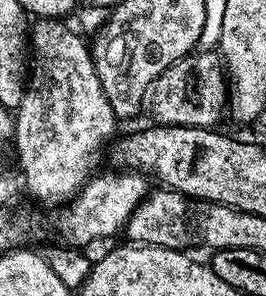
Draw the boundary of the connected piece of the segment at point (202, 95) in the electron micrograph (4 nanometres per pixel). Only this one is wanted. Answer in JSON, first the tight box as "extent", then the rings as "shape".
{"extent":[146,51,228,128],"shape":[[[215,51],[189,54],[174,62],[154,81],[146,104],[160,126],[210,128],[219,125],[220,112],[225,111],[228,93],[226,69]]]}

